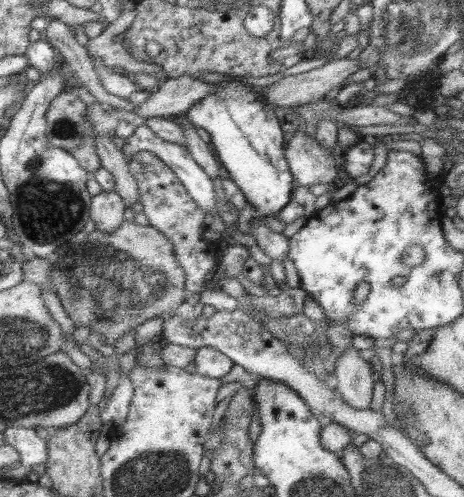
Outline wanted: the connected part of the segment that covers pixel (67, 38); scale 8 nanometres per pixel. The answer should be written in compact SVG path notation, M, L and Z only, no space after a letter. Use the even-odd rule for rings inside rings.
M51 17L42 34L42 37L59 51L67 73L74 72L77 82L95 96L100 105L111 106L119 111L134 112L135 105L131 101L111 94L103 88L88 50L75 39L69 25Z

